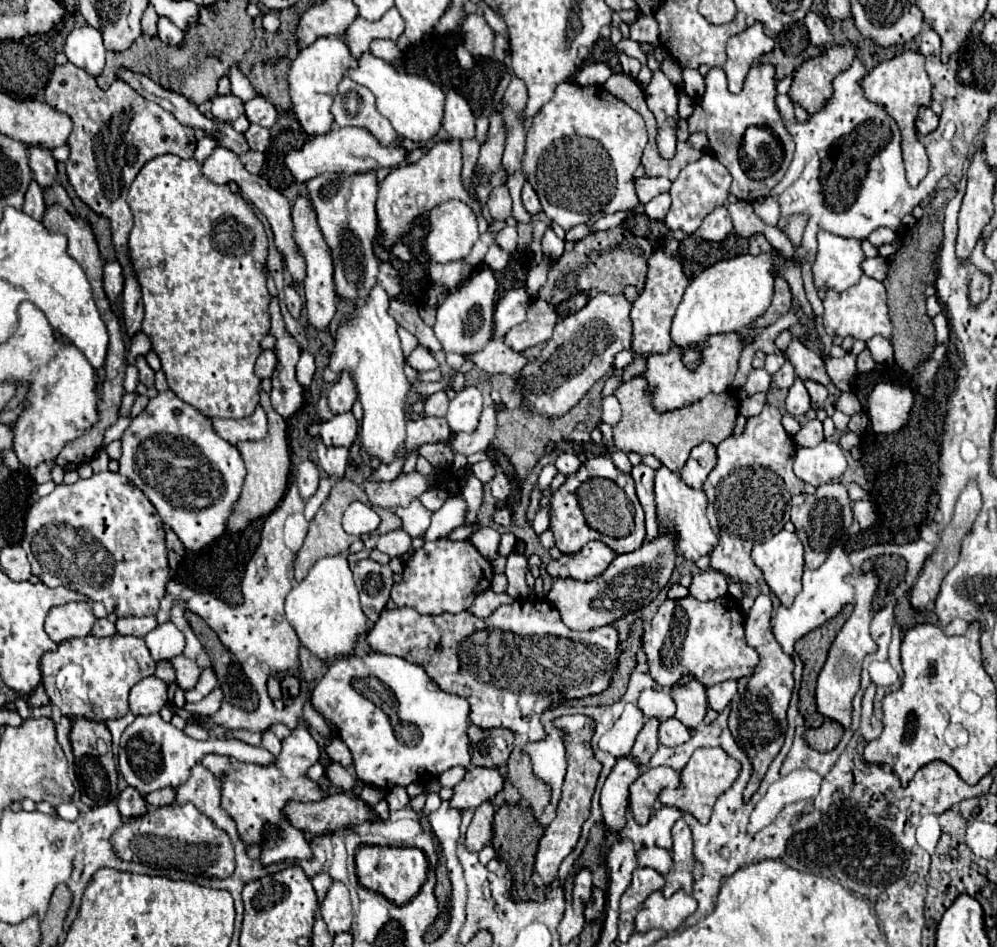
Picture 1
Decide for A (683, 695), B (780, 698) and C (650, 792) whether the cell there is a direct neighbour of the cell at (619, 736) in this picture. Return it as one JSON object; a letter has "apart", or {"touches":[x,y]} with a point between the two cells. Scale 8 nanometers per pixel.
{"A":"apart","B":"apart","C":"apart"}

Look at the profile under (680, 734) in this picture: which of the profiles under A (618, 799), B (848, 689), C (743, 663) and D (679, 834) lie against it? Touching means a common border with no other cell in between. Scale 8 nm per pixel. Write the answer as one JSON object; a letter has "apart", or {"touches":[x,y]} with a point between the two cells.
{"A":"apart","B":"apart","C":"apart","D":"apart"}

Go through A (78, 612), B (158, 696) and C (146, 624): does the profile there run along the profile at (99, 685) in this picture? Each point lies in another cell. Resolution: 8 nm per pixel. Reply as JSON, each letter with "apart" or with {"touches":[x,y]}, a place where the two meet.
{"A":{"touches":[73,637]},"B":{"touches":[132,687]},"C":{"touches":[129,634]}}

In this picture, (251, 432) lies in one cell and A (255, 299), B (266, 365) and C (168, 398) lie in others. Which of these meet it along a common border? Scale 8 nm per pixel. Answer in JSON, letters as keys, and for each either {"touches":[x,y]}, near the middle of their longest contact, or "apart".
{"A":{"touches":[238,417]},"B":"apart","C":{"touches":[220,435]}}

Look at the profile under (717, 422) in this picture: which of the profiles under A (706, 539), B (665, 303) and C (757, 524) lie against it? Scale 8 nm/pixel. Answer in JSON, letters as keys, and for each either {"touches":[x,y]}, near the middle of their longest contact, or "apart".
{"A":{"touches":[670,469]},"B":{"touches":[631,379]},"C":{"touches":[723,439]}}

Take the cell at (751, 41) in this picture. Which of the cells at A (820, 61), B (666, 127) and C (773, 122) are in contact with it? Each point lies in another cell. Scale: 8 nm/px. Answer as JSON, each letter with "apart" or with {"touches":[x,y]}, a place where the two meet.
{"A":"apart","B":"apart","C":{"touches":[743,82]}}

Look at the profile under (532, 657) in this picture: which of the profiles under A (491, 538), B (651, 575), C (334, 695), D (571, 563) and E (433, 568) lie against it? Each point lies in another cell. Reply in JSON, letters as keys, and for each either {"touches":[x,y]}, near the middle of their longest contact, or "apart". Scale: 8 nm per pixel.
{"A":"apart","B":{"touches":[566,625]},"C":{"touches":[441,687]},"D":"apart","E":{"touches":[431,614]}}

